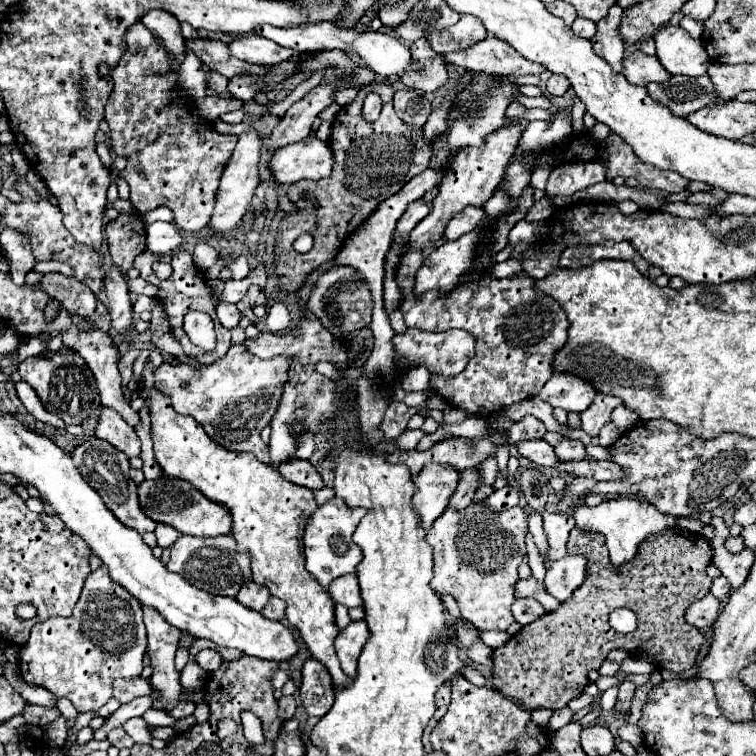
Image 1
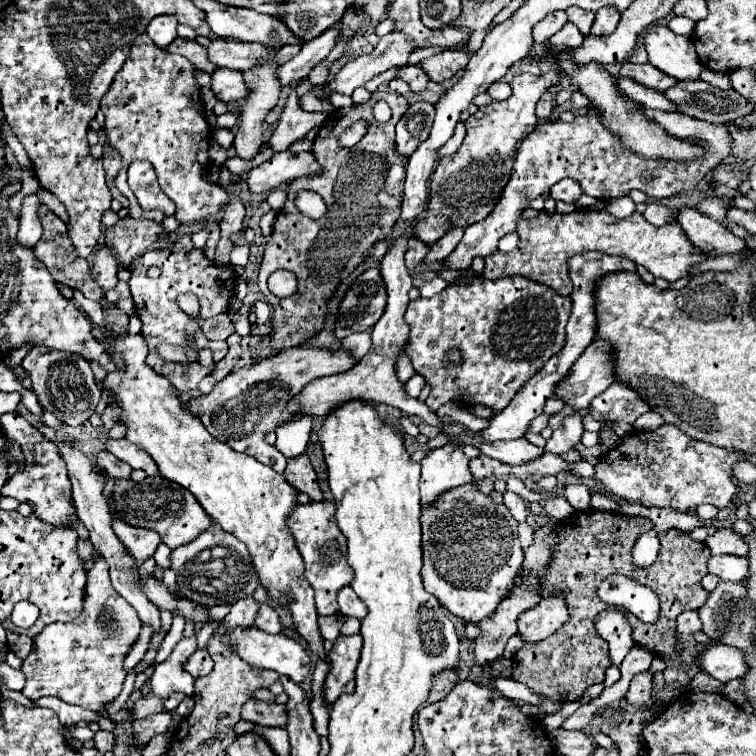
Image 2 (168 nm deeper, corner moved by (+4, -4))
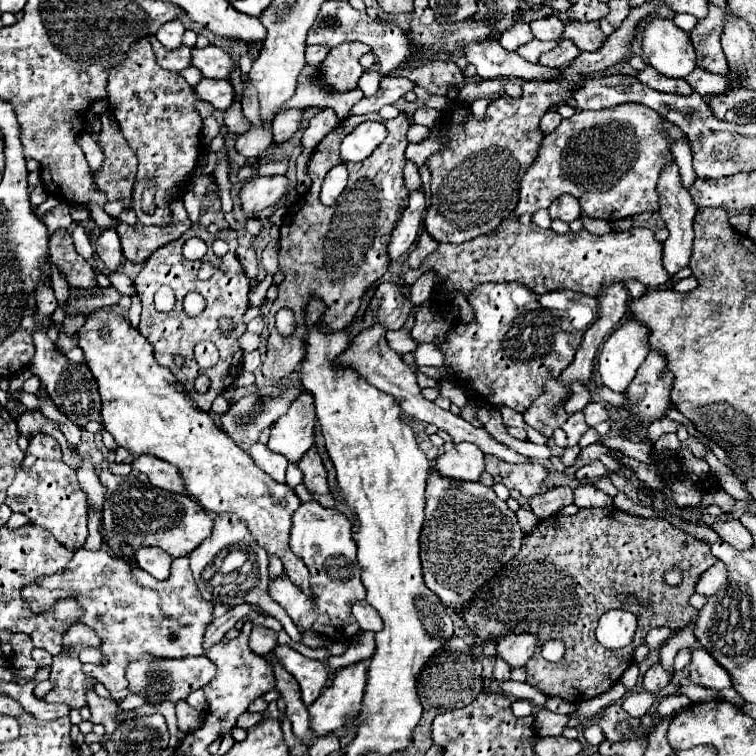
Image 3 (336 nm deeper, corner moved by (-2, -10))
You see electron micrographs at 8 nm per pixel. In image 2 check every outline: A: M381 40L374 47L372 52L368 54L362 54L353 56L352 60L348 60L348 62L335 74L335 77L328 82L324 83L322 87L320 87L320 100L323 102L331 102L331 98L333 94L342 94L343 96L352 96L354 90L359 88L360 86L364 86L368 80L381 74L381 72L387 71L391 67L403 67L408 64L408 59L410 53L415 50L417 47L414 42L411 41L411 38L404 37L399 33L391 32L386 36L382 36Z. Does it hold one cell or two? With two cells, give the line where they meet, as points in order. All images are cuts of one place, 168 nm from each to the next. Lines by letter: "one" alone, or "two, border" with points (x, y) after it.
A: one

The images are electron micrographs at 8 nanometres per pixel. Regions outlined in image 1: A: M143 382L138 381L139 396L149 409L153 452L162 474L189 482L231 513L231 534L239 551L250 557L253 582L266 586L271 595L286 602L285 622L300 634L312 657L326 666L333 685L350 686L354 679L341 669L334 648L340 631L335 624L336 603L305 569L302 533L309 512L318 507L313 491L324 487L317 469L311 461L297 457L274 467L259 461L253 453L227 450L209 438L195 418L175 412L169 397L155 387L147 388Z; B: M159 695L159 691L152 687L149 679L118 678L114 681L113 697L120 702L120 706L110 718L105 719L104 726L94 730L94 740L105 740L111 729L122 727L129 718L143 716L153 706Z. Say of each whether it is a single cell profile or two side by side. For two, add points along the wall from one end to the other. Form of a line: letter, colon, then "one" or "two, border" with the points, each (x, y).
A: two, border (276, 467), (286, 479), (308, 487), (312, 491)
B: two, border (152, 687), (145, 695), (135, 697), (120, 705)

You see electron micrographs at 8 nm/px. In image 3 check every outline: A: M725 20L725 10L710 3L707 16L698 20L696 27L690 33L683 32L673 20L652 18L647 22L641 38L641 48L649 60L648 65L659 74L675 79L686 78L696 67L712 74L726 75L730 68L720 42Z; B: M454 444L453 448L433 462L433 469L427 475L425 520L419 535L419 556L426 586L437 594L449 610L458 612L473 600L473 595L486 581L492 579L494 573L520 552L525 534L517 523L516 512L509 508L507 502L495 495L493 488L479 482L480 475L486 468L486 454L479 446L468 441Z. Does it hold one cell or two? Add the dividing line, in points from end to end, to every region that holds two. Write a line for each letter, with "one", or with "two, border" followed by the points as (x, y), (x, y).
A: two, border (689, 33), (688, 36), (693, 46), (697, 66)
B: two, border (433, 469), (449, 477), (478, 481)

